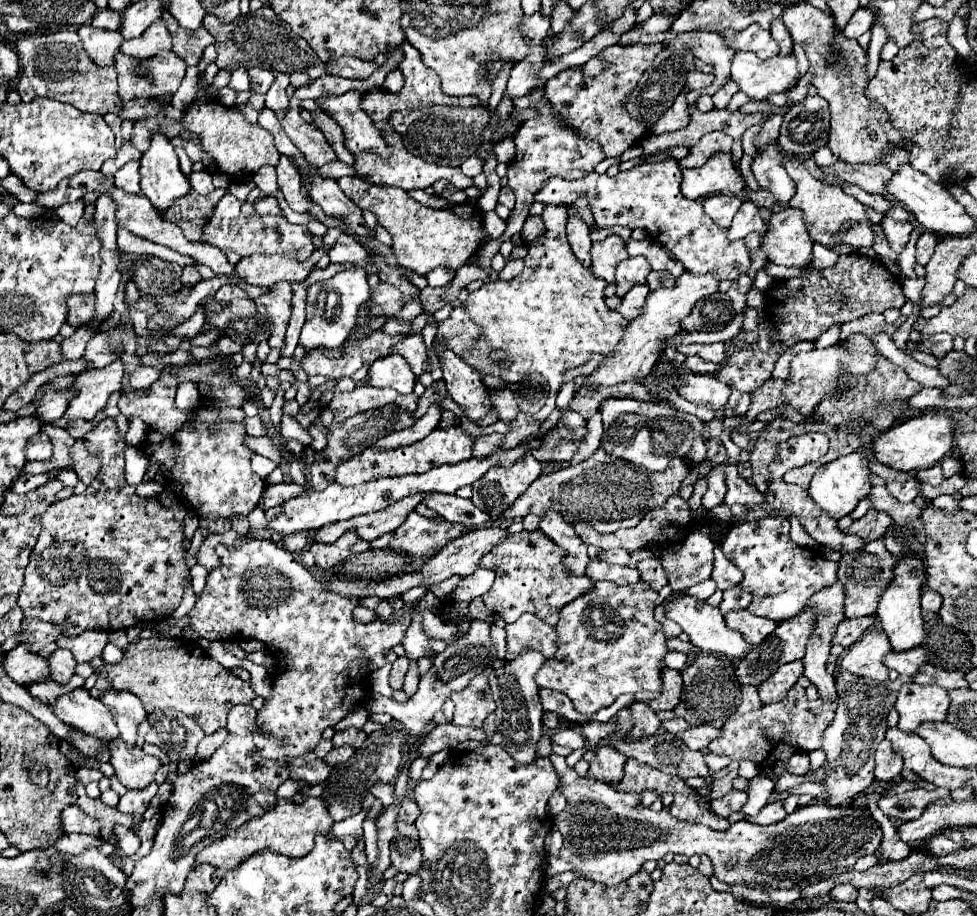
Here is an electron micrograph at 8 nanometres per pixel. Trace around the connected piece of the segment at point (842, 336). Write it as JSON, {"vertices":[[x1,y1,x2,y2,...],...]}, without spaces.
{"vertices":[[867,315,867,317,861,317,861,319,855,319,851,323,845,323,841,325,841,333,839,333,839,343,845,343,845,339,853,333,863,333,867,337,873,337,873,335,879,335,883,333,883,327,885,327,885,319,883,315]]}

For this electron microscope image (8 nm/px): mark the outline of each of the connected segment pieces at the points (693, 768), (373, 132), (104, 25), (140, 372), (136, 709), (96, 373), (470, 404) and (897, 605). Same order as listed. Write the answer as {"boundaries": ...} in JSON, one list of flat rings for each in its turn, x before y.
{"boundaries":[[[619,709,617,715,613,717,615,721,615,731,611,735,607,735,607,743,613,745,617,751,621,751,625,757,633,757,633,759,639,759,663,773,669,773,669,775,679,775,683,779,689,779,689,777,709,777,711,775,711,769,705,765,705,755,701,751,691,751,683,745,683,741,679,741,675,733,669,733,665,731,663,727,659,729,659,733,655,733,655,737,643,737,643,741,635,741,629,737,629,731,631,731,631,713,629,709]],[[347,91,333,97,323,95,317,99,317,105,343,129,345,149,349,149,351,155,371,151,383,161,389,161,391,147,387,145,383,133,375,127,373,119,361,109,361,99,363,95,359,91]],[[103,9,103,11,97,11,95,17,91,19,91,25,93,27,101,27,101,29,119,29,121,25,121,15,113,9]],[[139,367,129,376,129,386,133,390,147,388,159,378,160,373,152,367]],[[107,689,101,695,101,701,117,711,117,725,121,731,121,739,129,747,133,747,135,745,135,729,147,715,141,701,133,693,115,691,115,689]],[[113,361,111,365,103,369,89,369,77,375,77,381,73,383,73,391,77,393,75,399,67,405,65,415,59,421,51,421,53,427,67,429,71,421,75,419,93,419,99,409,105,407,109,395,113,391,121,391,121,379,123,379,125,367,121,361]],[[449,349,435,355,441,359,443,381,447,383,451,399,471,421,481,421,489,413,489,393,481,383,481,375]],[[905,557,895,565,895,579,881,593,877,615,881,619,883,631,887,633,889,641,891,641,891,647,895,651,915,649,925,639,925,627,923,627,925,621,923,621,923,615,921,615,921,605,919,605,919,593,921,593,923,581,925,581,923,561,919,561,917,557]]]}

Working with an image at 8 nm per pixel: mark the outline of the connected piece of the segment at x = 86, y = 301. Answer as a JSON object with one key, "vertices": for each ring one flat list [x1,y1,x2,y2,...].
{"vertices":[[87,295,87,297,69,297,67,307,69,307,67,323,77,329,77,327,85,325,91,319,93,307,95,307,95,299,93,299,93,295]]}

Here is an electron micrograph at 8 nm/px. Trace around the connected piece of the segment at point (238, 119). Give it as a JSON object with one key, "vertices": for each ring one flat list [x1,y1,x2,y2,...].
{"vertices":[[209,101,209,103,203,103,199,107,189,109,185,113,183,121,175,121,162,115,139,119,139,121,135,121,131,143,143,153,149,145,149,135,157,129,161,129,169,139,180,136,180,132,183,130,197,133,203,149,215,157,219,171,227,173,227,175,249,175,249,173,255,173,263,165,277,165,279,157,281,157,279,151,275,149,273,135,269,131,261,129,259,125,247,123,241,113,237,113,233,109,223,109,217,101]]}

